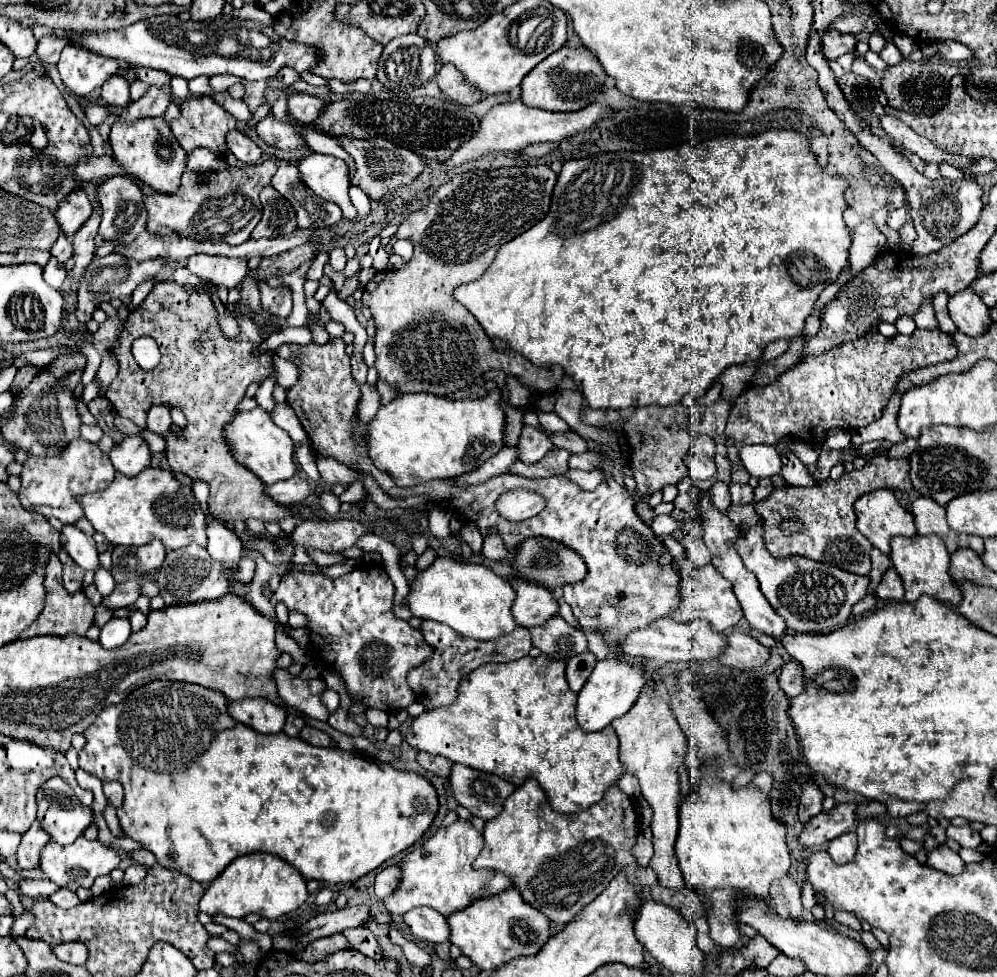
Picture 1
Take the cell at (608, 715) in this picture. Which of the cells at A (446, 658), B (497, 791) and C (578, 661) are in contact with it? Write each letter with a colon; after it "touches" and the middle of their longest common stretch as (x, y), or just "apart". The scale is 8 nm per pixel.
A: apart
B: apart
C: touches (588, 677)

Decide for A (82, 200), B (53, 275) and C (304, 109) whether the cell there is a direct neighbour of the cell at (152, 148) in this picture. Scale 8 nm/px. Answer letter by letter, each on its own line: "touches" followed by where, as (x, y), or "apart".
A: apart
B: apart
C: apart

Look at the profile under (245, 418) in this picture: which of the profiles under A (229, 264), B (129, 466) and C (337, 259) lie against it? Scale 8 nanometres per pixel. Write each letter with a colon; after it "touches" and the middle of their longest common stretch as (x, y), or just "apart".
A: apart
B: apart
C: apart

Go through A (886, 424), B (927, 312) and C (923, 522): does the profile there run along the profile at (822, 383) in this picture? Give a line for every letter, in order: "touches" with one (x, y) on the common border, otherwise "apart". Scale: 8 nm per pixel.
A: touches (881, 414)
B: touches (926, 328)
C: apart

